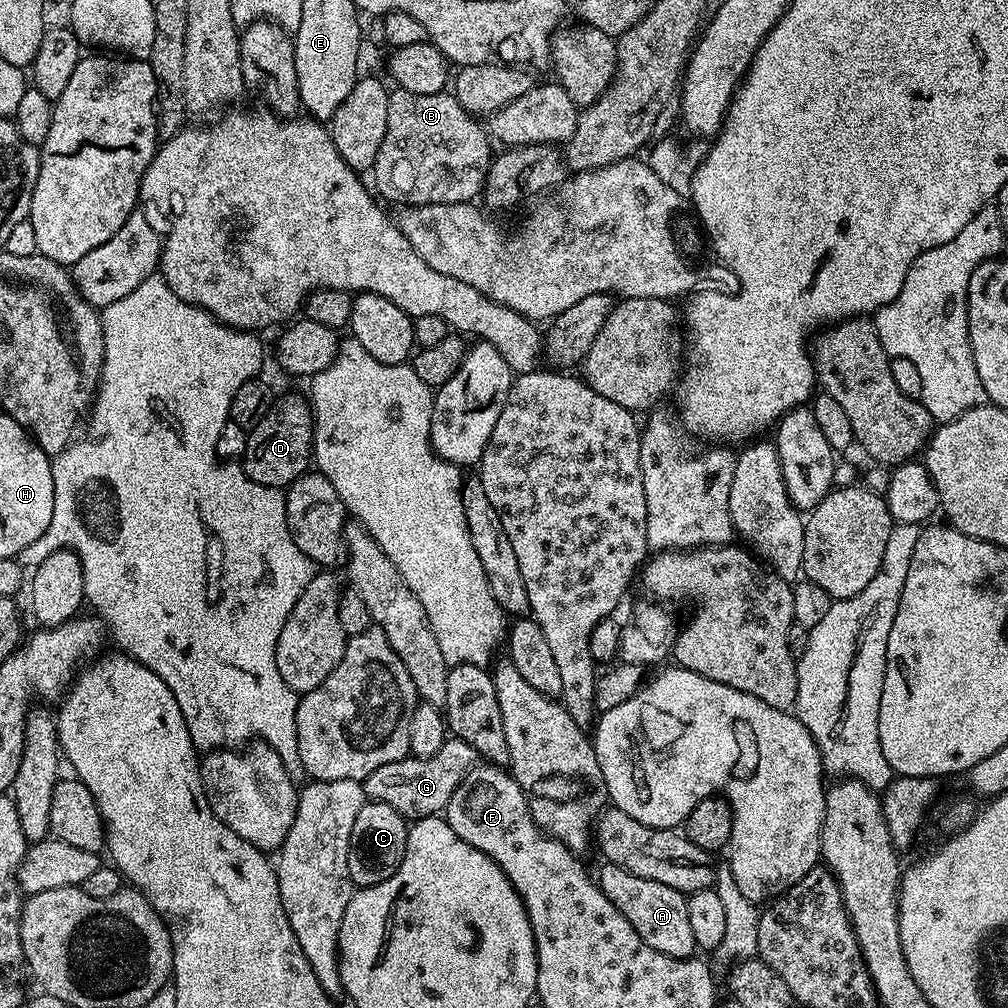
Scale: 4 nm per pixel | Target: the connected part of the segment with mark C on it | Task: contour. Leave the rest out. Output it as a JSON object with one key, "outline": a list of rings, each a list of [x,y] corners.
{"outline":[[[368,800],[354,818],[354,830],[350,834],[350,878],[357,889],[377,888],[390,878],[402,862],[408,847],[409,821],[394,806],[386,806],[377,800]]]}

